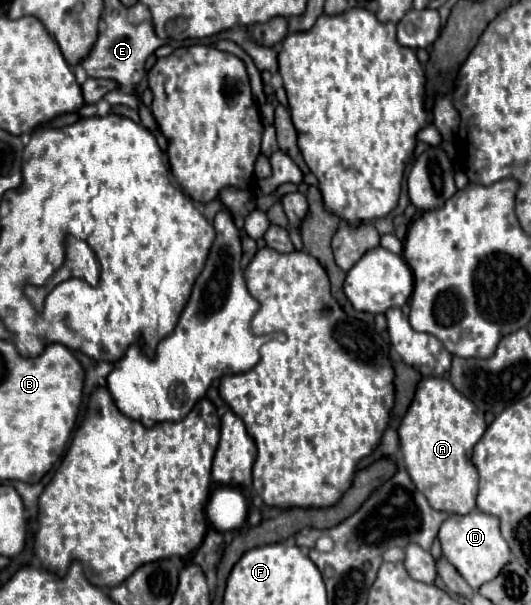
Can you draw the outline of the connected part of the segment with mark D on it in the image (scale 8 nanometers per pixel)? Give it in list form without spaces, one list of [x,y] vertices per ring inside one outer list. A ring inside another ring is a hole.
[[[472,511],[462,517],[448,517],[440,527],[438,539],[444,557],[456,567],[456,571],[466,579],[472,589],[478,589],[480,585],[492,581],[502,571],[502,567],[512,561],[512,551],[500,533],[500,521],[494,515],[482,511]]]

